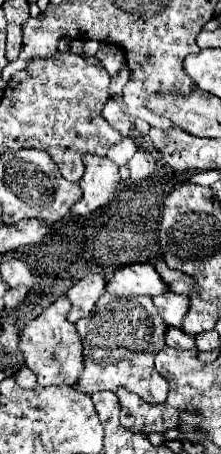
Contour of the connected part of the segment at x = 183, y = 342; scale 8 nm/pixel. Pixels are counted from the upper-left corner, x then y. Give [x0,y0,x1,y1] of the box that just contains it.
[166,326,196,350]

